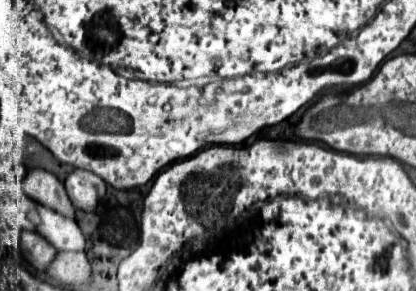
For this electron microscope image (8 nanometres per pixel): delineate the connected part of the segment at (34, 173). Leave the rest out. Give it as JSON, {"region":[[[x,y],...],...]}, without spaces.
{"region":[[[32,168],[22,180],[22,184],[24,184],[24,192],[32,200],[48,208],[56,208],[58,212],[64,212],[66,216],[74,218],[74,206],[64,190],[64,184],[52,172],[42,168]]]}

